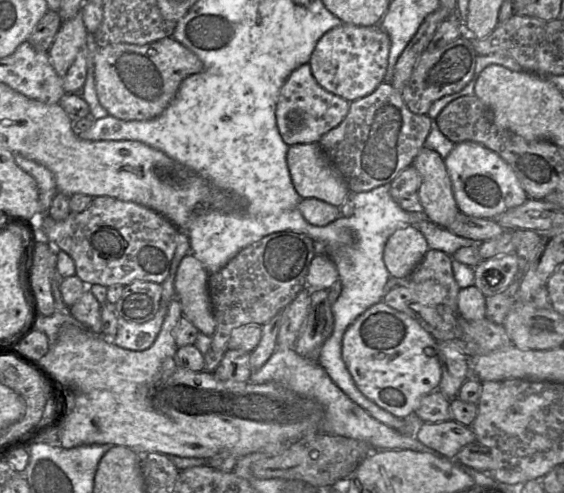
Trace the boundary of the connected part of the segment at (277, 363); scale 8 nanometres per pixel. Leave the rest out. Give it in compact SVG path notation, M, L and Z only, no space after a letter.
M276 348L267 362L251 373L250 381L255 384L276 382L300 396L317 402L323 410L320 426L322 433L362 440L375 450L412 450L440 455L421 443L415 436L401 434L374 419L332 381L316 359L303 358L293 349Z

